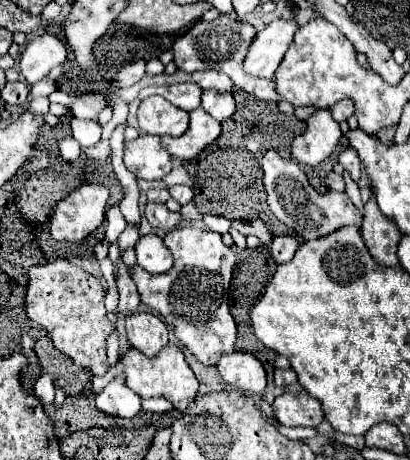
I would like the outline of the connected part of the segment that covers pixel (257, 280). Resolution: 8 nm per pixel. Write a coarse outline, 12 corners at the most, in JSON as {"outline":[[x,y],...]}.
{"outline":[[265,245],[237,255],[231,315],[237,351],[259,357],[269,379],[275,353],[255,339],[249,311],[277,265]]}

